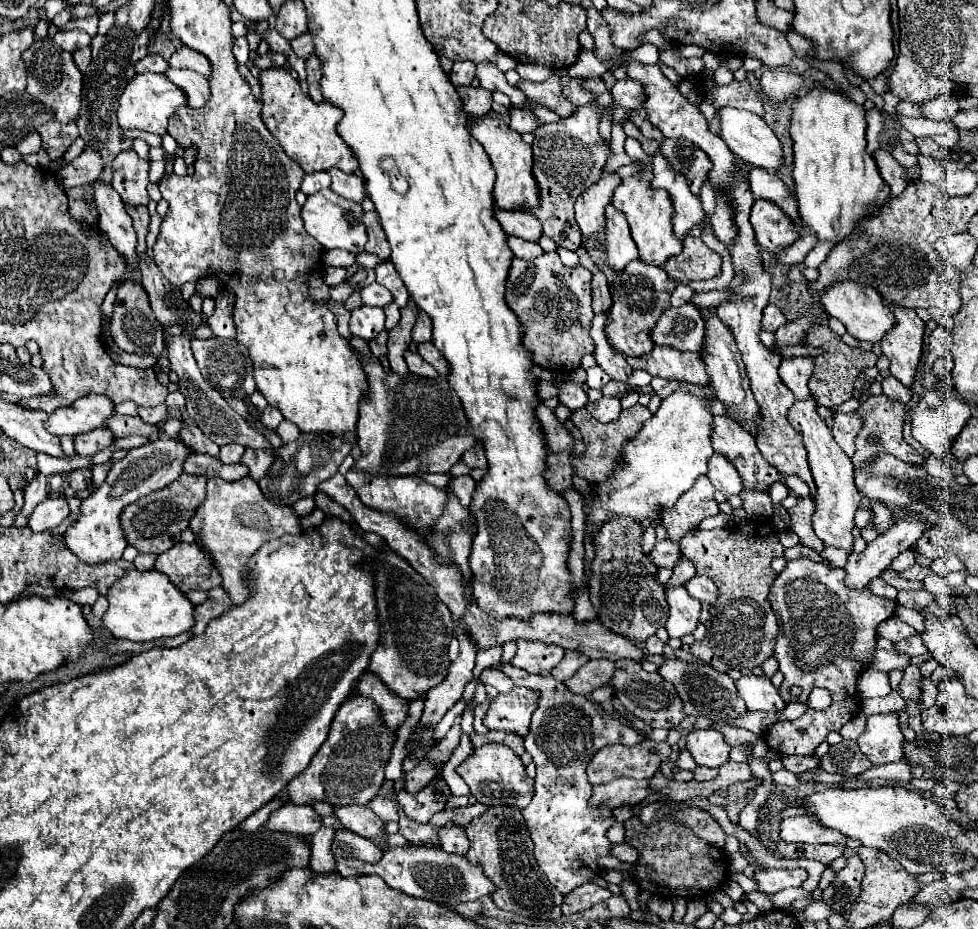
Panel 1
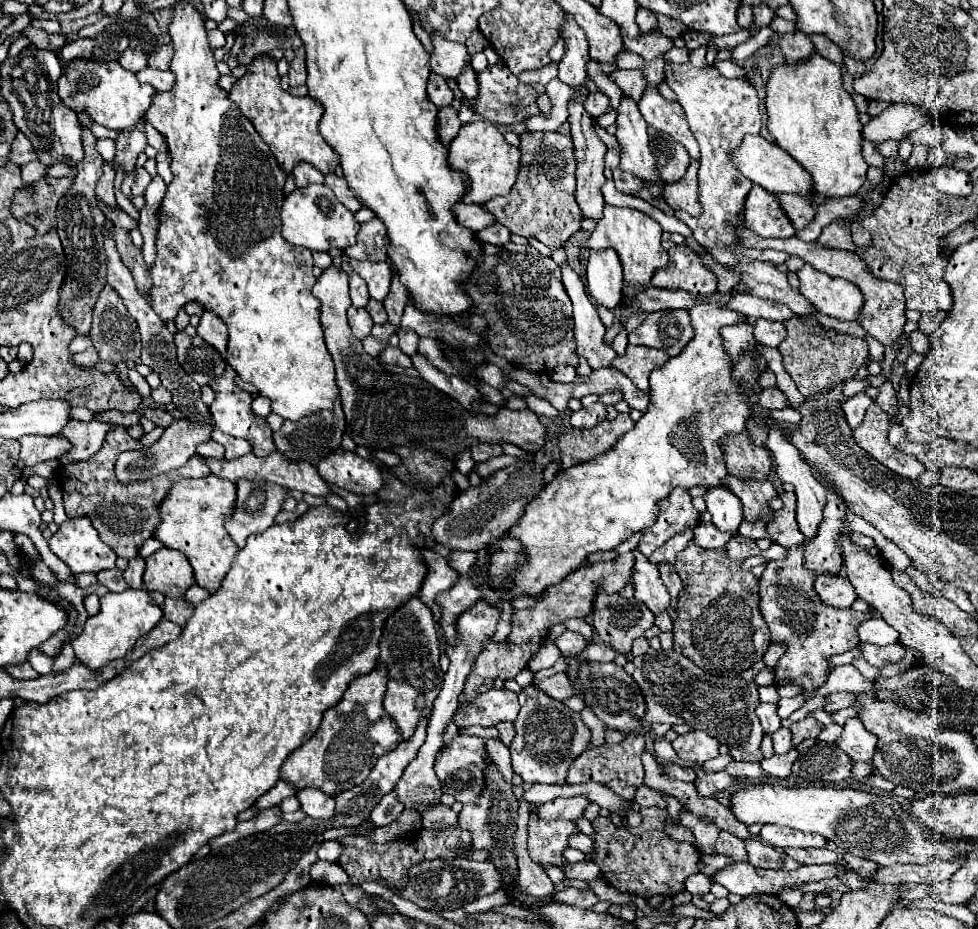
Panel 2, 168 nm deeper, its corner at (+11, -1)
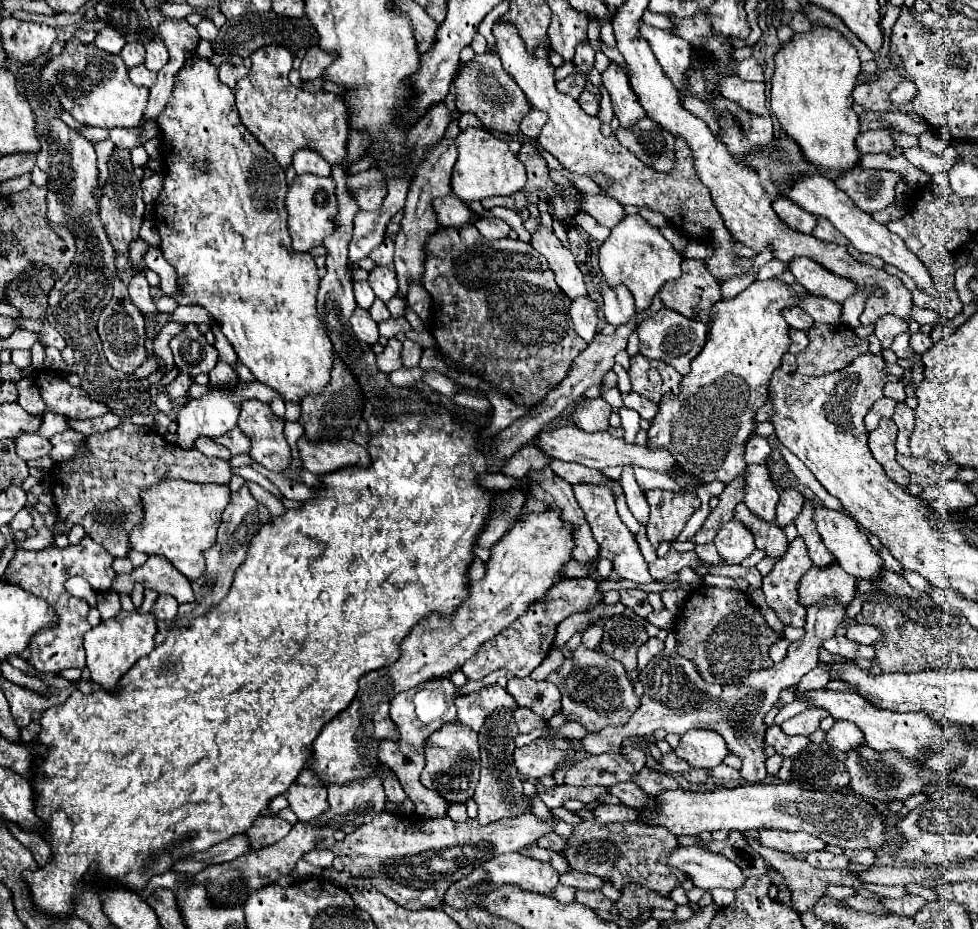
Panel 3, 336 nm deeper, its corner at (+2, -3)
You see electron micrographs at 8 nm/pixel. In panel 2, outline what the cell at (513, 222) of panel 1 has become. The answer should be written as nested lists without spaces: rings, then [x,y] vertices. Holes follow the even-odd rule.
[[[459,202],[455,208],[453,208],[453,214],[457,218],[459,224],[471,228],[471,230],[485,230],[485,226],[491,226],[495,220],[493,220],[493,214],[487,214],[487,210],[483,206],[477,206],[477,204],[465,204],[465,202]]]

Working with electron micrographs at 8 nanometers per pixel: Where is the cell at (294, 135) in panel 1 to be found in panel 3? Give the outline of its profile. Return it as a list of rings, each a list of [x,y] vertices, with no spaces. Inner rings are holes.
[[[282,46],[258,48],[250,54],[252,66],[246,78],[236,82],[236,108],[242,124],[260,144],[278,158],[282,168],[292,164],[292,156],[298,148],[312,148],[320,152],[330,164],[342,162],[346,156],[348,136],[348,108],[342,96],[318,90],[308,92],[290,84],[288,74],[292,70],[292,54]]]

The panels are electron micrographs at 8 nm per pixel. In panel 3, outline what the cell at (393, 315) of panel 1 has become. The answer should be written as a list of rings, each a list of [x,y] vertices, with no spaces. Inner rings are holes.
[[[374,300],[374,304],[370,306],[370,316],[376,320],[376,322],[382,322],[382,320],[388,320],[390,318],[390,312],[388,312],[388,308],[386,308],[386,304],[382,302],[382,300]]]

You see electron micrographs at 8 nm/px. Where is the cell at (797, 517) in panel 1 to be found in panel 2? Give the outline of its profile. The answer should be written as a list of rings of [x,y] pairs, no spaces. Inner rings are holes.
[[[781,492],[779,494],[783,506],[773,512],[773,522],[769,522],[767,532],[773,542],[793,548],[797,544],[803,544],[805,536],[799,532],[797,520],[795,520],[795,494],[793,492]]]

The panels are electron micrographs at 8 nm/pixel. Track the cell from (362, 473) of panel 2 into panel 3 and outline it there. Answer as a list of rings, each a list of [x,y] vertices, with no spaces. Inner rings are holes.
[[[300,436],[298,452],[302,458],[302,466],[318,476],[336,472],[344,466],[370,464],[366,448],[352,440],[322,440],[322,444],[310,444],[306,436]]]

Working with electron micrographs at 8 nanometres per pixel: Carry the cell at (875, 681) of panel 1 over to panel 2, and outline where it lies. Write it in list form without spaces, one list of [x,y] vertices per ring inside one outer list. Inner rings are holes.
[[[837,692],[837,694],[829,696],[829,702],[827,702],[825,710],[837,712],[841,708],[847,708],[847,706],[855,704],[855,700],[857,700],[857,692]]]

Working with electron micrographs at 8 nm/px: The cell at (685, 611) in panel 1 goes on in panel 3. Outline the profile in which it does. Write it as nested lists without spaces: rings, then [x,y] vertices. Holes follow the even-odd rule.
[[[574,484],[574,498],[578,502],[578,506],[584,510],[586,520],[592,528],[592,536],[600,546],[600,556],[608,558],[614,564],[614,572],[626,580],[638,582],[638,584],[646,584],[652,582],[652,576],[648,572],[648,564],[640,554],[638,542],[634,538],[634,534],[626,528],[626,524],[620,520],[618,512],[616,512],[616,498],[610,486],[596,486],[596,484]]]

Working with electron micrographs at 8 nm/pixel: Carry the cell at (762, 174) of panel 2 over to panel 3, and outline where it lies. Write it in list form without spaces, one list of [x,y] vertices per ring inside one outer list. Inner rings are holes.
[[[820,174],[804,176],[802,180],[798,178],[790,188],[786,188],[786,196],[788,196],[790,200],[794,200],[794,202],[796,202],[800,208],[804,208],[806,212],[830,220],[830,222],[848,238],[848,242],[850,242],[858,252],[882,258],[886,264],[892,264],[892,266],[896,266],[898,270],[902,270],[904,274],[908,274],[908,276],[916,282],[916,288],[920,288],[922,292],[926,292],[926,294],[930,294],[930,296],[938,296],[938,290],[934,288],[934,282],[932,282],[926,266],[920,262],[920,258],[914,256],[914,254],[906,248],[906,244],[904,244],[894,232],[890,232],[884,224],[878,224],[870,214],[862,212],[830,178],[820,176]]]

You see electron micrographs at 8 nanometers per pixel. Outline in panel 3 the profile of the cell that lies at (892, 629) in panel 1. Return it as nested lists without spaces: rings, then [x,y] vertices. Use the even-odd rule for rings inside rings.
[[[854,624],[846,630],[846,638],[852,640],[852,642],[858,642],[858,644],[872,644],[876,640],[882,640],[882,632],[876,628],[876,626],[860,626],[860,624]]]

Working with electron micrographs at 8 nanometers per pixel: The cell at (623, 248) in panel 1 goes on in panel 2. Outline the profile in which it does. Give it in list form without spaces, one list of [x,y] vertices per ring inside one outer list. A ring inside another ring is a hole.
[[[591,250],[587,264],[587,288],[597,304],[613,310],[621,300],[623,270],[615,250]]]

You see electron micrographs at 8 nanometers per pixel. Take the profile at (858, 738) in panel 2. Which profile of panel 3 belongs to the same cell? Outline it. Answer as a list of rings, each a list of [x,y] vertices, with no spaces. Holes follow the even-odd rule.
[[[838,720],[826,732],[824,742],[828,742],[830,746],[834,746],[834,748],[838,748],[842,752],[848,752],[850,748],[856,748],[856,746],[864,744],[864,736],[862,736],[862,732],[854,724],[850,724],[846,720]]]

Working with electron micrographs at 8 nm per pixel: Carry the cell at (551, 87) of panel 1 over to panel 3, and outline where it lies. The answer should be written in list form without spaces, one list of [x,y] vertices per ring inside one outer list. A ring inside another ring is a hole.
[[[484,52],[476,54],[476,58],[468,64],[460,64],[460,70],[454,78],[454,90],[456,90],[456,108],[464,114],[474,114],[484,128],[504,134],[518,134],[520,120],[530,112],[530,102],[526,100],[524,92],[518,88],[514,78],[502,68],[500,58],[496,54]]]

